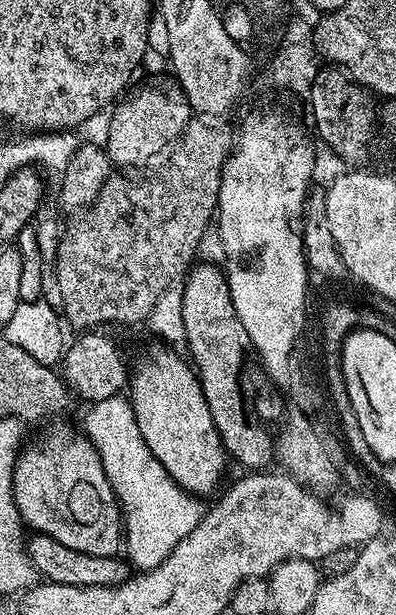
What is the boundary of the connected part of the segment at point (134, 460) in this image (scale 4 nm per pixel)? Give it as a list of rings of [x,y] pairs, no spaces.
[[[116,394],[93,404],[90,416],[86,419],[85,438],[98,450],[100,461],[104,465],[104,473],[112,485],[114,495],[118,498],[120,510],[124,516],[124,551],[129,562],[138,566],[138,569],[147,565],[163,563],[176,549],[176,545],[202,520],[204,507],[190,492],[185,491],[174,478],[156,461],[156,457],[148,449],[144,437],[140,437],[140,425],[136,425],[134,411],[130,407],[129,398]]]

